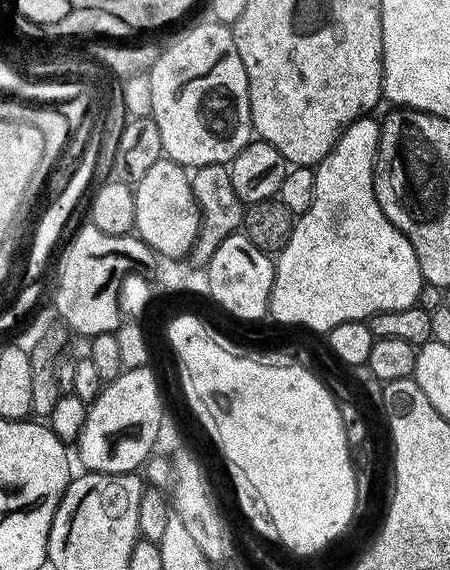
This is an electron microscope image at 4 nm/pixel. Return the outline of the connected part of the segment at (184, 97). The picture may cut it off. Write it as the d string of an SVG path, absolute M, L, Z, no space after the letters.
M216 20L201 22L185 30L173 43L162 49L153 67L147 71L151 80L151 117L163 140L164 157L186 168L228 164L254 137L255 131L249 107L247 68L239 60L232 29Z

